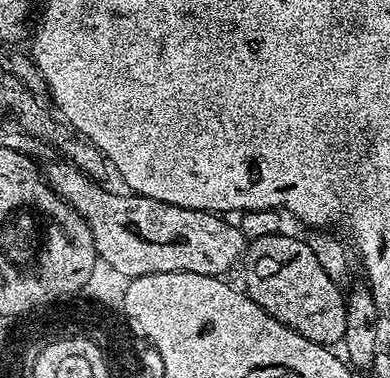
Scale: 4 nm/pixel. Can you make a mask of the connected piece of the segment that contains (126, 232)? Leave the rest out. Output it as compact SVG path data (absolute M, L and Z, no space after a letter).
M63 159L48 162L43 176L57 195L84 219L87 227L91 227L98 258L106 260L125 279L152 273L198 273L204 277L221 277L245 256L247 237L224 216L175 207L129 191L112 193L105 189L109 187L83 175Z

